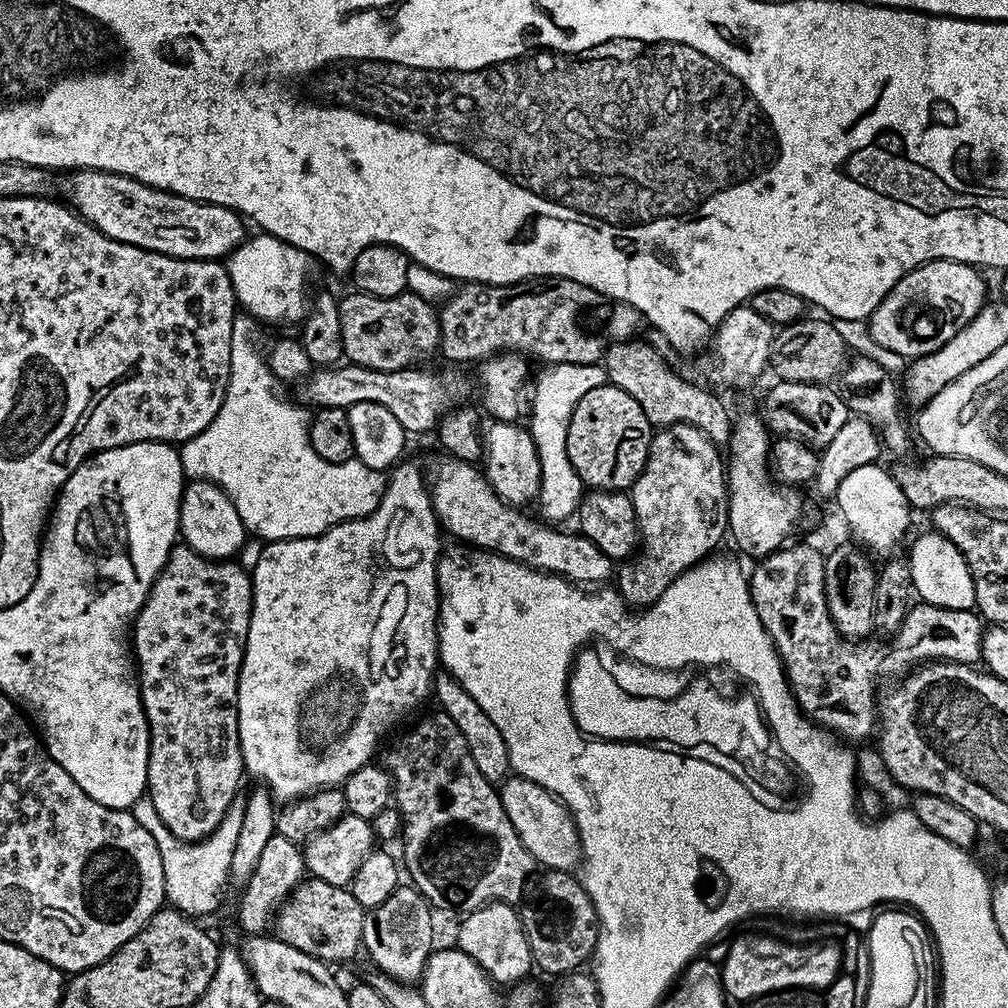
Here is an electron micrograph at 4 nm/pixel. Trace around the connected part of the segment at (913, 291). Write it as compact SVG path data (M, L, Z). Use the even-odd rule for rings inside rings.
M931 260L910 270L867 317L873 342L896 356L909 358L939 350L984 309L989 299L988 288L976 272L973 265L957 260Z

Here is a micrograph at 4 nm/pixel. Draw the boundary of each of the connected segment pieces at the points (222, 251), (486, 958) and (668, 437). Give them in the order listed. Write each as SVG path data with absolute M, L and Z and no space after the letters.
M77 168L69 171L60 180L59 195L70 205L73 212L94 225L102 234L114 238L118 242L126 242L130 246L145 248L151 252L161 252L179 260L220 260L232 255L246 239L244 233L245 217L235 208L207 204L204 200L191 200L161 188L138 182L129 176L103 172L97 168Z
M501 900L484 904L463 917L464 921L461 922L454 940L455 947L470 958L474 958L480 969L500 986L527 981L531 977L528 975L534 972L532 947L526 938L521 913L516 911L513 905L504 904Z
M672 424L659 429L652 437L648 461L633 482L630 495L644 556L637 555L621 567L625 567L621 572L619 569L618 591L625 604L643 610L683 572L715 553L712 551L716 543L725 539L728 530L728 482L721 449L693 424Z

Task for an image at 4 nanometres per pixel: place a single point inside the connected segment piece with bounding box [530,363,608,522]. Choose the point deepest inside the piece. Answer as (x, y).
(559, 389)

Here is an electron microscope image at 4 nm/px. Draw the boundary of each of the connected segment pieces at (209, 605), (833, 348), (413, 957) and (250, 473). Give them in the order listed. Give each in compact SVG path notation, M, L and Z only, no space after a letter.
M180 542L168 555L168 561L162 566L160 576L152 583L146 602L136 615L134 627L130 632L130 644L134 649L134 660L138 665L138 683L140 700L144 704L144 713L148 719L148 788L152 792L152 808L156 811L155 819L168 827L168 836L176 836L180 841L199 841L211 835L222 822L228 807L241 791L240 779L245 779L244 759L238 738L238 678L244 661L244 647L250 630L252 613L252 578L250 572L236 562L208 560L200 556L187 544Z
M820 319L824 320L796 320L792 324L783 325L775 333L768 363L771 371L777 372L775 375L779 379L803 384L828 384L835 376L837 379L843 373L850 356L844 345L844 336L832 325L835 323L831 319Z
M401 883L377 908L364 918L363 951L377 964L379 971L393 976L403 984L415 985L424 974L428 957L434 951L432 945L432 915L434 909L428 899L411 883Z
M247 314L237 315L232 323L228 389L214 422L210 422L210 426L206 426L202 434L179 445L185 477L209 480L211 484L217 484L228 495L230 502L234 502L234 510L238 510L238 518L242 518L245 529L264 542L320 536L336 524L369 516L374 507L374 498L379 498L384 493L385 473L371 469L357 458L335 464L314 454L314 446L310 446L308 437L309 409L299 408L298 405L276 396L278 381L268 369L265 353L259 352L252 341L256 327L257 321Z

